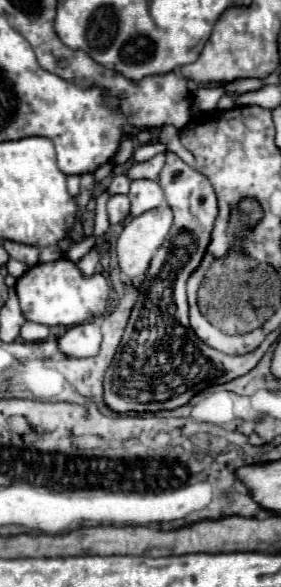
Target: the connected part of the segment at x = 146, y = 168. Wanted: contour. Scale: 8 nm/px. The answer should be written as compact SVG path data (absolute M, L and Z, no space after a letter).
M159 153L143 163L133 163L129 169L129 177L131 179L157 179L163 163L165 163L165 153Z

